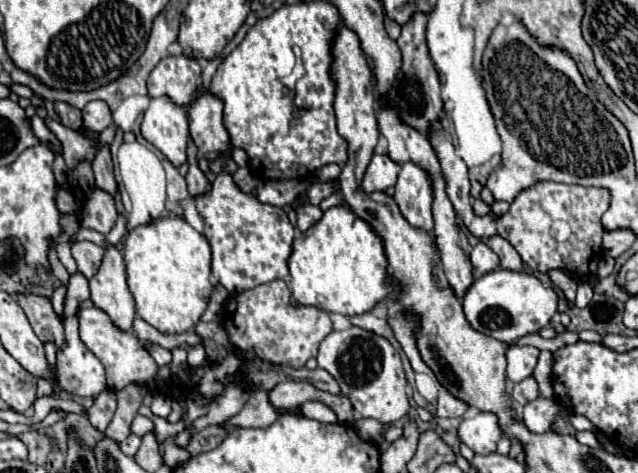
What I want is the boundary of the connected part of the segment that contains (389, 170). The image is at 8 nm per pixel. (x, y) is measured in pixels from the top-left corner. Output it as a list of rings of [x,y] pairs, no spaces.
[[[374,154],[364,178],[362,178],[362,192],[384,192],[386,188],[396,184],[400,166],[390,160],[386,154]]]

